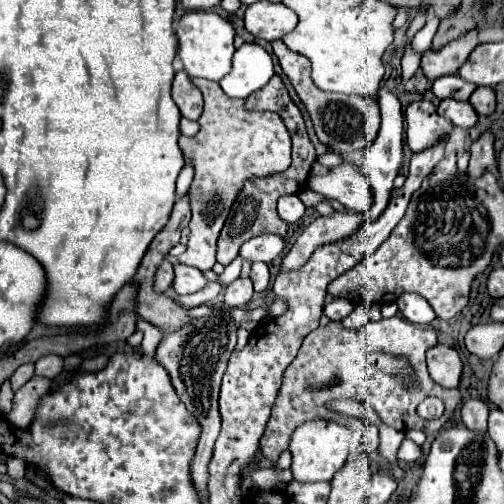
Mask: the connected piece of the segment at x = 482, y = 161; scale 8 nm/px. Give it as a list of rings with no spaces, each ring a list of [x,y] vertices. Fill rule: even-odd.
[[[491,131],[481,133],[473,143],[471,143],[471,161],[469,161],[469,175],[477,177],[487,169],[495,167],[495,147],[493,141],[495,135]]]

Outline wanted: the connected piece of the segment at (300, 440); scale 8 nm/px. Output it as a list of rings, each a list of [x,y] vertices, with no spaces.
[[[311,421],[299,425],[289,443],[291,451],[291,471],[295,481],[301,483],[313,483],[313,481],[331,481],[331,477],[341,469],[341,465],[347,459],[349,449],[349,429],[345,425],[339,425],[335,421]]]

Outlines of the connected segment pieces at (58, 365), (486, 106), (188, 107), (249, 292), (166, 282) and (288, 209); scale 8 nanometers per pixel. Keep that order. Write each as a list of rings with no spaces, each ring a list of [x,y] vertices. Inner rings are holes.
[[[45,355],[35,363],[35,375],[59,375],[63,371],[63,357]]]
[[[477,87],[471,93],[469,103],[479,115],[491,115],[495,111],[495,91],[491,87]]]
[[[185,71],[175,73],[171,95],[173,95],[173,101],[185,119],[191,119],[191,121],[199,119],[199,115],[203,113],[203,95],[191,83],[191,79]]]
[[[239,277],[235,279],[227,291],[225,291],[225,305],[227,307],[241,307],[241,305],[247,305],[253,297],[253,283],[249,277]]]
[[[165,259],[161,265],[159,265],[159,269],[157,269],[157,273],[155,273],[155,281],[153,281],[153,289],[157,289],[157,291],[167,291],[169,287],[171,287],[171,283],[173,283],[173,265]]]
[[[283,195],[277,201],[277,215],[289,225],[297,223],[303,217],[303,213],[305,213],[305,205],[297,195]]]

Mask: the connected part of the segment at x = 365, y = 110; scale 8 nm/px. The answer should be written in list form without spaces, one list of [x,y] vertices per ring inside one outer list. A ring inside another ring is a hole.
[[[271,41],[273,53],[279,59],[279,65],[283,69],[283,73],[289,77],[291,85],[295,87],[295,93],[299,95],[299,99],[303,101],[305,109],[311,115],[313,121],[313,129],[317,139],[333,153],[355,153],[355,151],[367,151],[367,147],[375,141],[375,135],[379,131],[379,107],[375,101],[371,99],[363,99],[363,97],[355,97],[355,95],[339,95],[339,93],[325,93],[319,91],[315,87],[315,83],[311,81],[311,63],[305,57],[299,57],[297,53],[289,51],[281,41]]]

